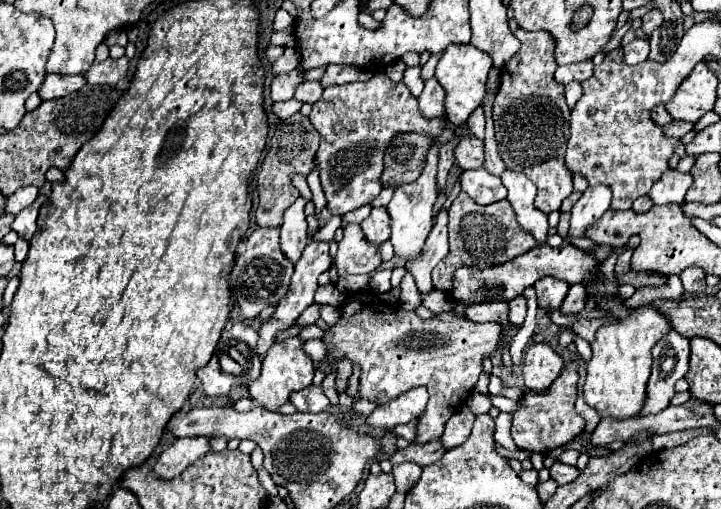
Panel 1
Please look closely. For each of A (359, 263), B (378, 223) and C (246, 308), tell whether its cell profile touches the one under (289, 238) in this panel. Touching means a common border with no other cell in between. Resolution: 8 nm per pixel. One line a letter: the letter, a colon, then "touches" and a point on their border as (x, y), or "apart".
A: apart
B: apart
C: touches (281, 249)

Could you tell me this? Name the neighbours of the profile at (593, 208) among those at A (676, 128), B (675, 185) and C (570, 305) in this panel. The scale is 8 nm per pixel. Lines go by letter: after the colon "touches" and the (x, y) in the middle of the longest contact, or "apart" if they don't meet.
A: apart
B: apart
C: apart

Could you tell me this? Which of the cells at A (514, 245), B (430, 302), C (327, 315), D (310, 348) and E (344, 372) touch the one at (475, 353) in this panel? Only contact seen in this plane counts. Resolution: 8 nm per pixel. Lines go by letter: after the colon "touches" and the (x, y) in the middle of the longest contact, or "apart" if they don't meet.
A: apart
B: touches (448, 311)
C: touches (338, 319)
D: touches (325, 354)
E: touches (347, 358)

